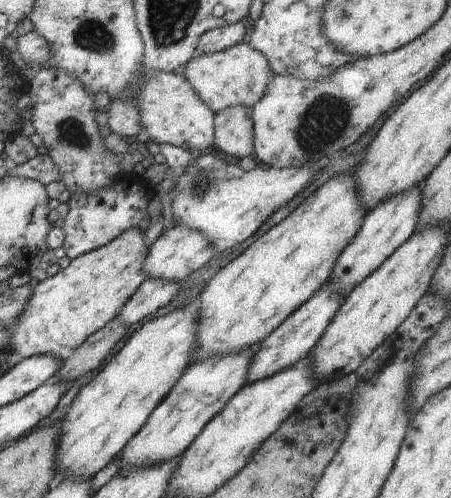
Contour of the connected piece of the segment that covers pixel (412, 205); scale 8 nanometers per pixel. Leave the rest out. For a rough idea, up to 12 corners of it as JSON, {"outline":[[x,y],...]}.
{"outline":[[421,187],[365,216],[328,286],[348,296],[416,230]]}

